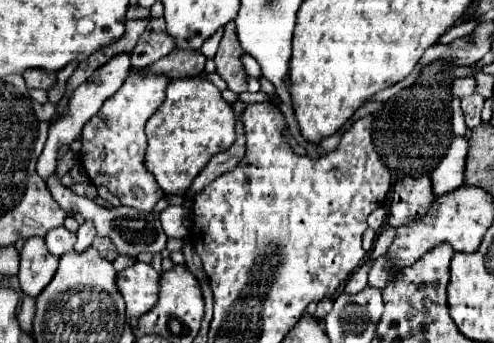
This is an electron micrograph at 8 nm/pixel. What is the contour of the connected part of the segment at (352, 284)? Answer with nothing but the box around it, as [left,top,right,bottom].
[344,261,372,295]

